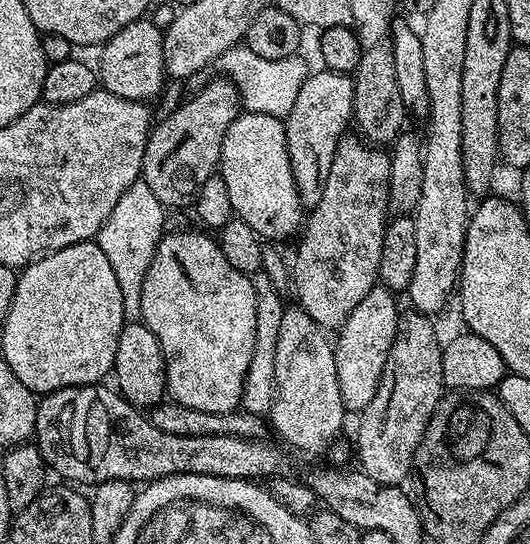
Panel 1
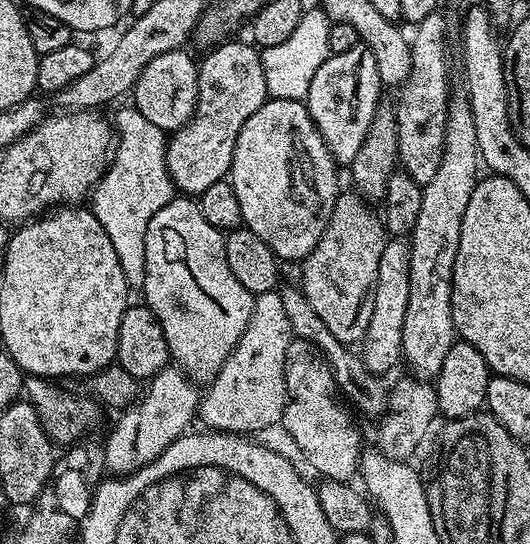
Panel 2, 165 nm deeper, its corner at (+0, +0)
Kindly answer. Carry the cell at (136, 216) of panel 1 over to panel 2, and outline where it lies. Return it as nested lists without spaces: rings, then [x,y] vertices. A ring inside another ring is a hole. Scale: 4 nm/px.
[[[135,106],[119,108],[115,109],[116,124],[114,120],[114,136],[118,143],[108,167],[104,169],[104,177],[90,193],[90,207],[98,222],[102,222],[102,230],[106,230],[111,244],[114,245],[129,289],[140,290],[143,289],[146,278],[146,226],[150,226],[150,218],[154,218],[154,214],[158,214],[158,210],[162,210],[162,206],[166,206],[174,198],[172,179],[166,170],[168,136],[158,130],[158,126],[153,126]]]

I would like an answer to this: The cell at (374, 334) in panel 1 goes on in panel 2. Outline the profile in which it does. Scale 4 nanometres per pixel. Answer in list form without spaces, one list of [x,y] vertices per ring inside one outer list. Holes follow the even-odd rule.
[[[392,238],[382,250],[382,262],[378,262],[378,282],[372,297],[374,310],[370,314],[370,326],[362,341],[364,365],[377,374],[385,374],[401,363],[402,322],[406,318],[406,305],[410,303],[410,250],[411,243],[404,238]]]

